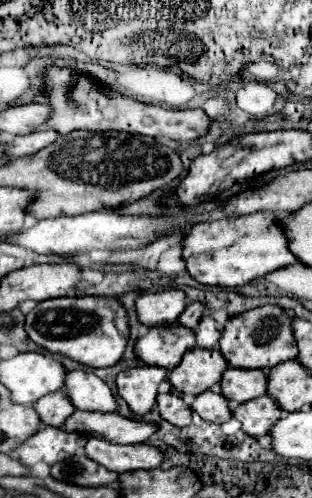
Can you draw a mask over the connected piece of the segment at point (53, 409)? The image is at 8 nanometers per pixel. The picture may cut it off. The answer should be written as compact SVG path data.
M64 391L48 393L48 397L42 397L40 401L36 401L34 409L40 415L42 423L52 425L52 427L62 427L64 421L76 411L68 395L64 395Z

